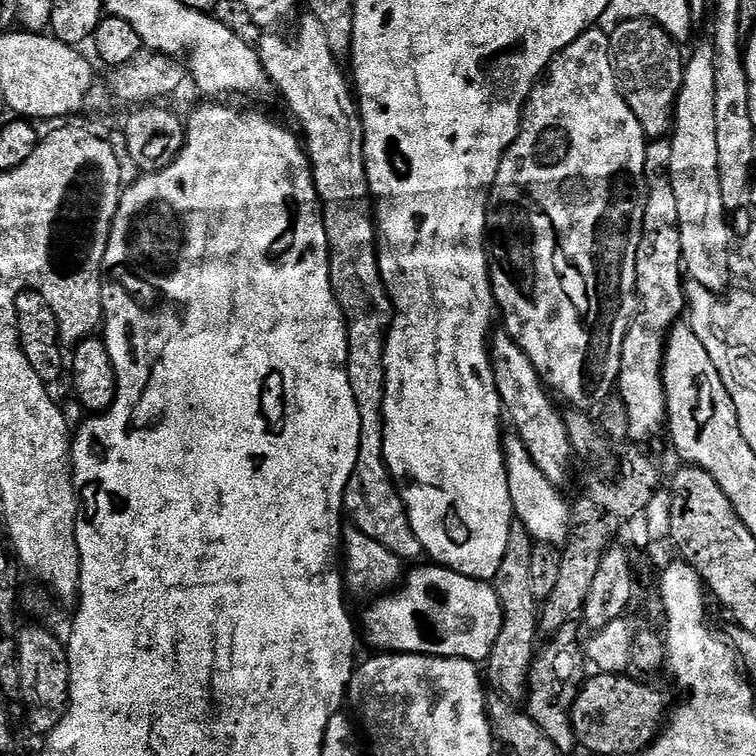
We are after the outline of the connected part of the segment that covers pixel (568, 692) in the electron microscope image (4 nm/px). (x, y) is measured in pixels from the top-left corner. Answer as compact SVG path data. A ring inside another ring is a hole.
M575 623L562 626L558 634L547 637L539 645L526 689L528 717L536 723L538 730L542 730L542 734L546 734L546 738L550 738L550 742L554 742L554 746L558 746L561 754L577 751L578 748L572 725L572 707L586 679L586 648L576 627Z

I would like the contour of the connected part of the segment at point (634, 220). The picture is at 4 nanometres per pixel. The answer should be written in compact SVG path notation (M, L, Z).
M593 26L587 32L583 32L574 42L570 42L570 46L566 46L552 59L552 63L548 65L542 79L532 89L532 93L528 95L528 100L524 103L524 114L520 117L520 132L514 138L511 146L504 151L504 157L500 160L498 166L498 174L494 178L494 186L488 206L488 231L490 233L490 247L488 248L488 273L492 279L492 297L496 299L496 307L499 315L504 316L503 331L510 334L510 338L514 338L514 342L518 342L518 346L522 346L522 350L526 350L526 358L530 358L530 362L534 362L534 366L538 370L540 379L557 397L562 399L576 410L592 410L592 407L603 405L606 400L613 395L616 388L616 379L620 376L620 359L622 358L622 342L626 338L626 330L632 324L638 311L638 301L636 299L636 259L638 258L638 242L642 238L642 218L646 210L646 198L648 197L648 183L646 182L646 150L648 149L648 140L645 137L642 126L638 122L638 118L634 118L634 110L630 110L630 106L626 106L626 102L620 93L620 87L616 85L616 71L612 65L612 42L609 33L599 26Z

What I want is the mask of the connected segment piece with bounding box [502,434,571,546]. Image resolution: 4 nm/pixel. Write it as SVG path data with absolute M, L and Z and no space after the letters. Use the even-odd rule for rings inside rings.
M515 434L505 435L502 440L504 446L504 465L510 486L510 502L515 519L520 521L524 529L531 534L533 541L542 544L563 546L568 541L568 527L570 526L571 507L559 487L534 466L534 458L526 450L526 446Z

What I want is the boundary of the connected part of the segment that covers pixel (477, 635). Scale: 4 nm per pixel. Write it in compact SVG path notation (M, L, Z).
M428 567L432 568L416 568L413 572L411 569L395 591L381 595L369 603L372 605L364 612L363 639L365 636L376 650L384 654L405 652L411 656L445 656L473 662L487 661L494 646L494 638L498 638L498 630L502 628L502 606L495 587L482 580L466 578L449 568Z

